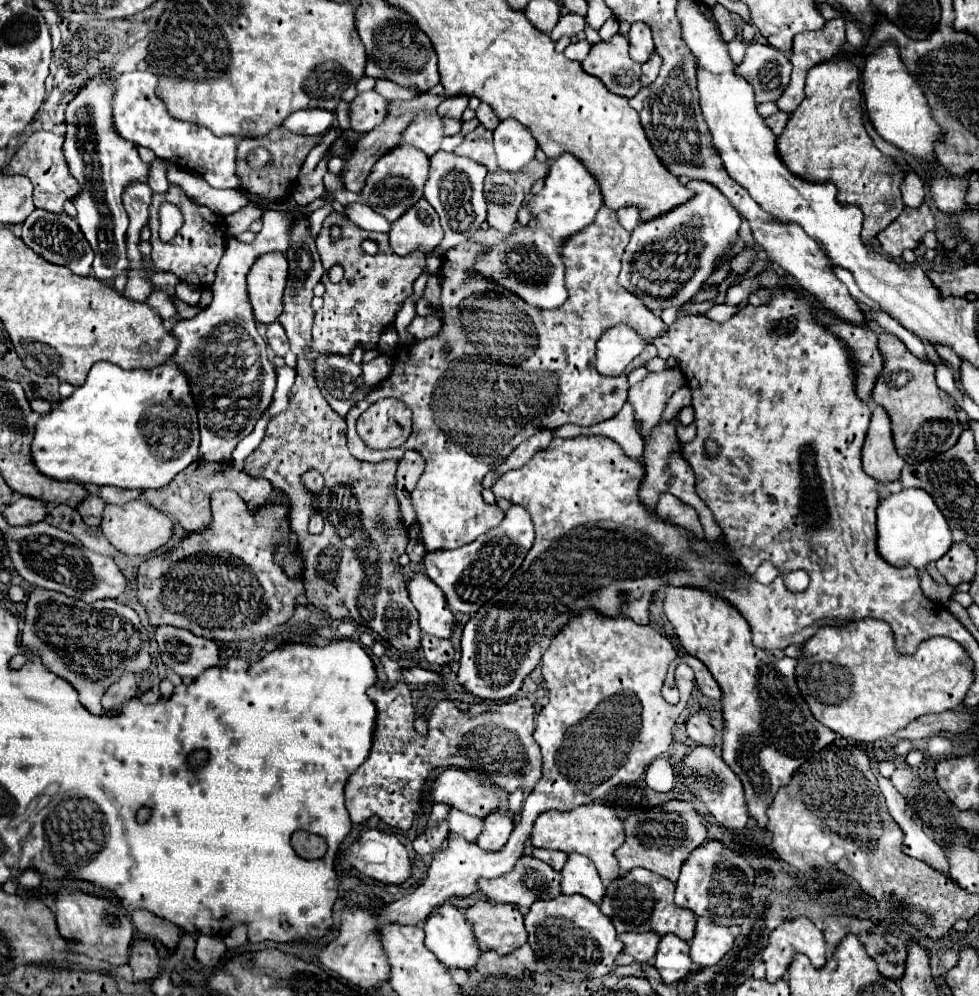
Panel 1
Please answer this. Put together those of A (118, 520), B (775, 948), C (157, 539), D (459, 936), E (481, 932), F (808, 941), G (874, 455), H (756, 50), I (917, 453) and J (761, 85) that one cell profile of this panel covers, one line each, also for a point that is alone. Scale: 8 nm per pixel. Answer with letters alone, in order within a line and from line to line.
A C
B F
D
E
G
H J
I

